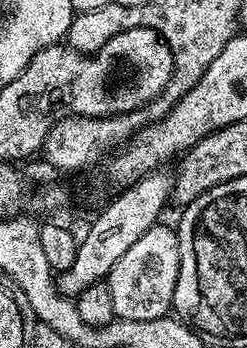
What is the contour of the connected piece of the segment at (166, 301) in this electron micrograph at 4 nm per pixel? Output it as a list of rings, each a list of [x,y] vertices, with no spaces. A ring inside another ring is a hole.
[[[157,223],[141,235],[126,250],[126,255],[114,263],[108,273],[106,284],[110,299],[114,303],[116,317],[122,321],[158,319],[169,316],[174,299],[174,287],[178,283],[178,239],[176,230],[170,224]]]

